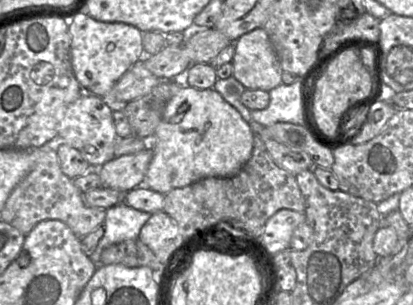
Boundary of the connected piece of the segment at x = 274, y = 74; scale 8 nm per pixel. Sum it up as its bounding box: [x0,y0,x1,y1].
[232,28,282,92]

